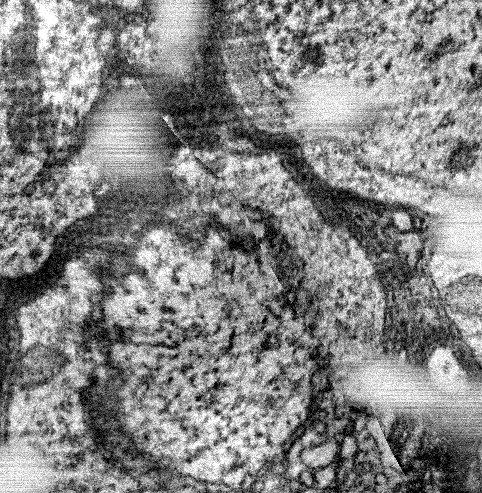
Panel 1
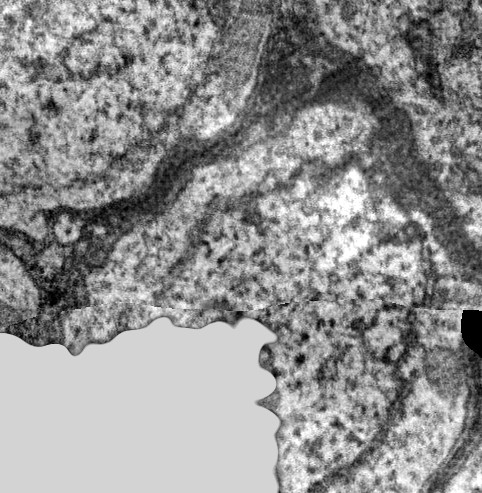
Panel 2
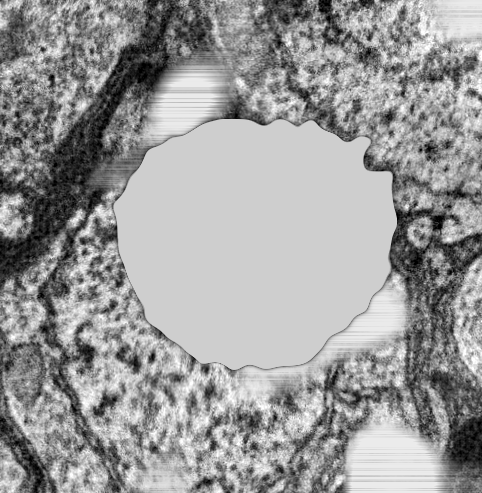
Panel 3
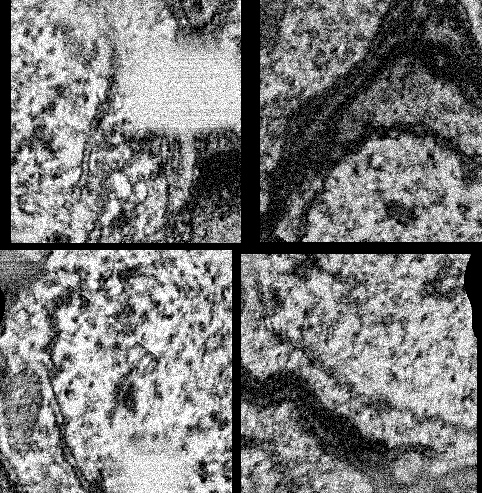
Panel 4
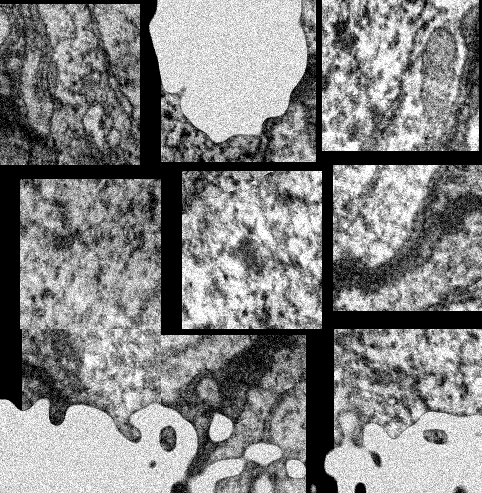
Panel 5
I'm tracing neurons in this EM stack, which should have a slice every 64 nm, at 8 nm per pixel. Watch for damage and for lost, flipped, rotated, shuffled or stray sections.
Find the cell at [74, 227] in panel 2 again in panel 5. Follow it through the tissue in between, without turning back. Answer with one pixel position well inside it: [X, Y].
[206, 389]

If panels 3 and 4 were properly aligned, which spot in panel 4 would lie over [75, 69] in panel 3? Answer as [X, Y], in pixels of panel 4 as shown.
[327, 48]

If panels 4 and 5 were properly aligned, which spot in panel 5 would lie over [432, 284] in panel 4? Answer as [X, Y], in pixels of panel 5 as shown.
[77, 228]

